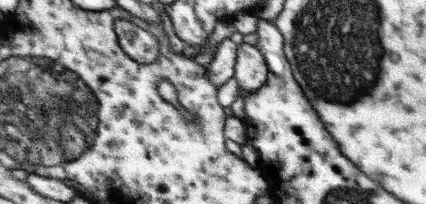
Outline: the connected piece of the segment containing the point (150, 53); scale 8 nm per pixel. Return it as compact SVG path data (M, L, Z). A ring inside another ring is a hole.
M120 20L116 24L116 31L120 37L121 47L133 61L140 62L141 65L151 65L159 61L158 37L153 37L127 20Z

